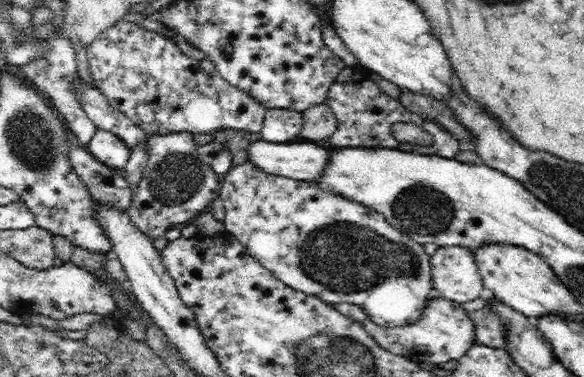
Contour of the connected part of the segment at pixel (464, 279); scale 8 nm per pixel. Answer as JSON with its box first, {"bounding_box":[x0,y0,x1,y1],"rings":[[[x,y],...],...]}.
{"bounding_box":[430,247,486,303],"rings":[[[438,247],[430,256],[430,275],[436,294],[456,303],[486,295],[472,249]]]}

